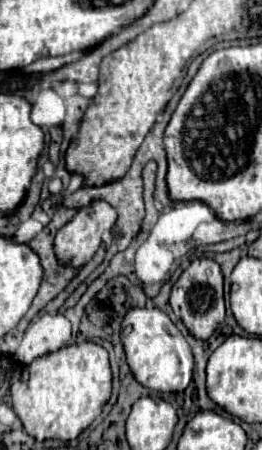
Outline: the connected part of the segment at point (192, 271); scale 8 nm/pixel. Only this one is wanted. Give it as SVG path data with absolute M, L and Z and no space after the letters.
M194 259L174 283L170 293L170 305L196 339L208 339L214 333L214 329L222 323L224 311L226 311L224 297L222 297L220 265L212 259Z

